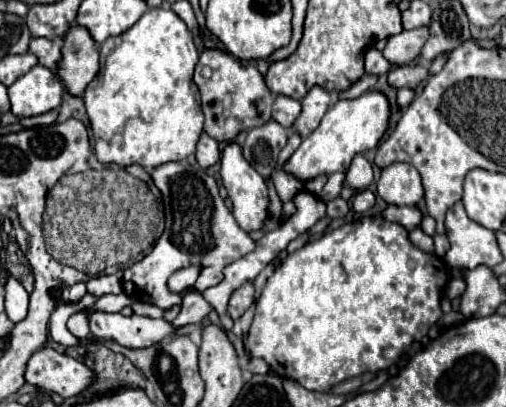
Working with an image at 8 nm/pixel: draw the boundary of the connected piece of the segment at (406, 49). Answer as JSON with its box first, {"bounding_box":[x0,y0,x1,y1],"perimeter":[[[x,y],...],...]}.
{"bounding_box":[383,27,429,65],"perimeter":[[[427,27],[401,31],[399,35],[389,37],[389,41],[383,49],[383,55],[391,65],[409,65],[419,57],[421,47],[425,45],[427,37],[429,37]]]}

